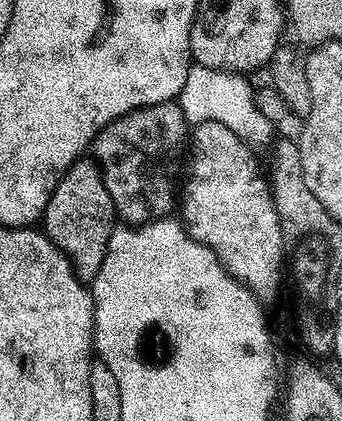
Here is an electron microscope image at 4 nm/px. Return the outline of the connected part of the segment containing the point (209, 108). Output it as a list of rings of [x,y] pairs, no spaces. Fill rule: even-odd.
[[[191,66],[188,81],[184,81],[184,89],[176,100],[186,122],[197,125],[204,121],[220,121],[220,125],[228,125],[228,129],[232,129],[236,137],[255,144],[268,142],[274,133],[276,135],[276,127],[261,111],[255,88],[250,88],[246,79],[249,78],[245,74],[234,69]]]

